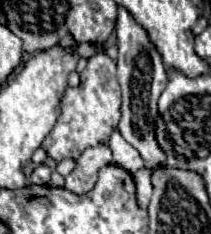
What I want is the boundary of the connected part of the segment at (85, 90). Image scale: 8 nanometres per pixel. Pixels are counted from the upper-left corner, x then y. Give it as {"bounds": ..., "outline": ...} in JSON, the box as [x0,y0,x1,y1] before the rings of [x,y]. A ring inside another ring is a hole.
{"bounds":[42,53,122,163],"outline":[[[96,53],[88,59],[86,69],[80,73],[80,85],[68,87],[62,99],[62,113],[54,129],[46,135],[42,149],[56,163],[62,159],[78,159],[86,147],[98,147],[98,143],[108,143],[114,129],[120,123],[122,95],[116,79],[116,63],[106,53]]]}

